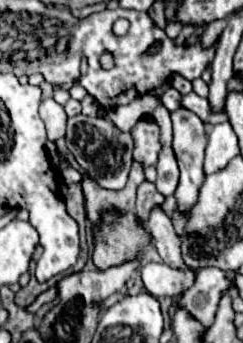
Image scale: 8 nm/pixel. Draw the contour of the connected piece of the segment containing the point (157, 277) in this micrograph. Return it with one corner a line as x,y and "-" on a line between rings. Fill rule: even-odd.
149,263
143,267
143,283
145,289
155,297
179,297
195,283
195,271
175,269
163,263

